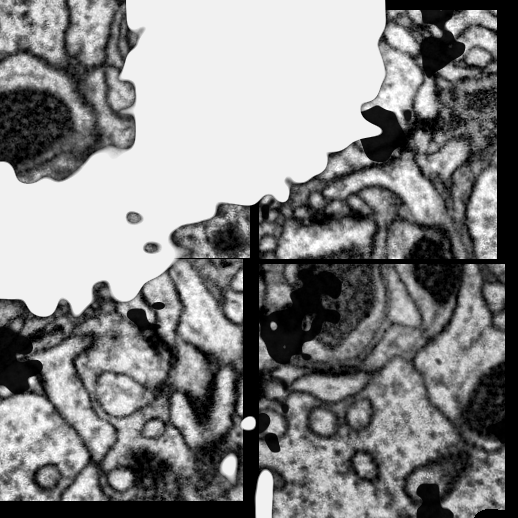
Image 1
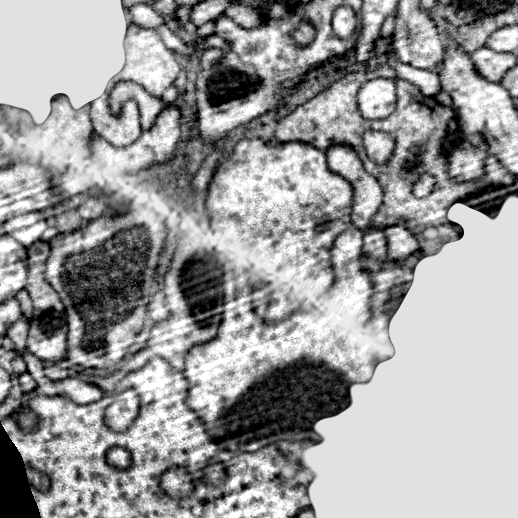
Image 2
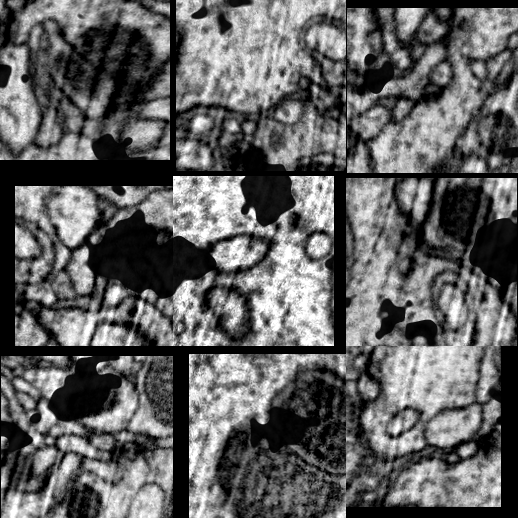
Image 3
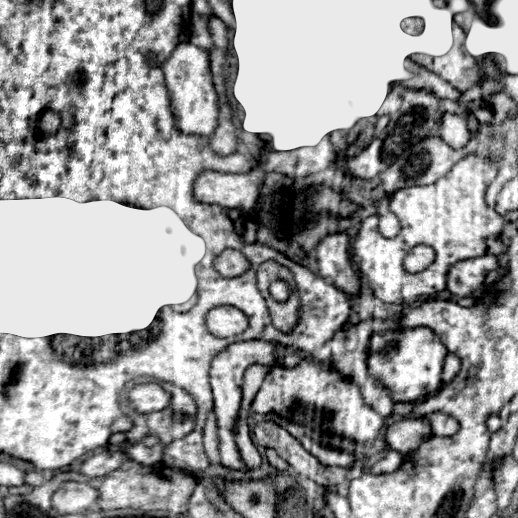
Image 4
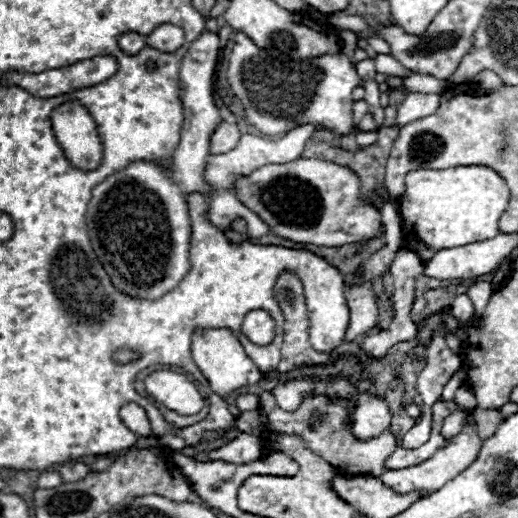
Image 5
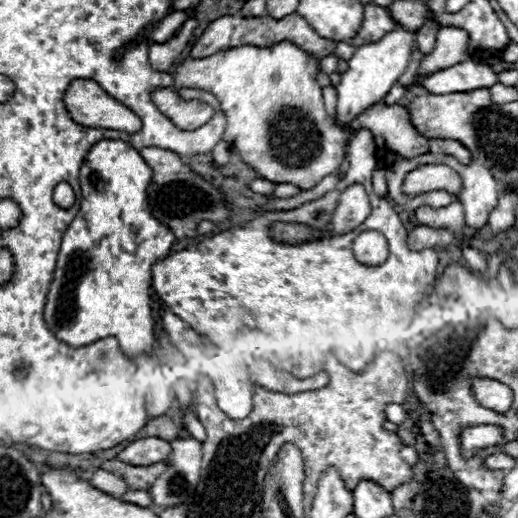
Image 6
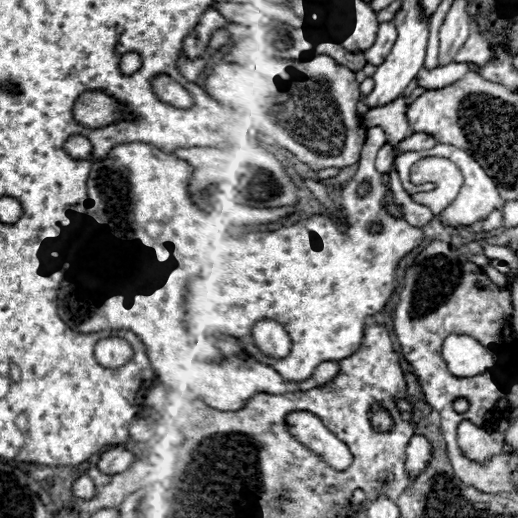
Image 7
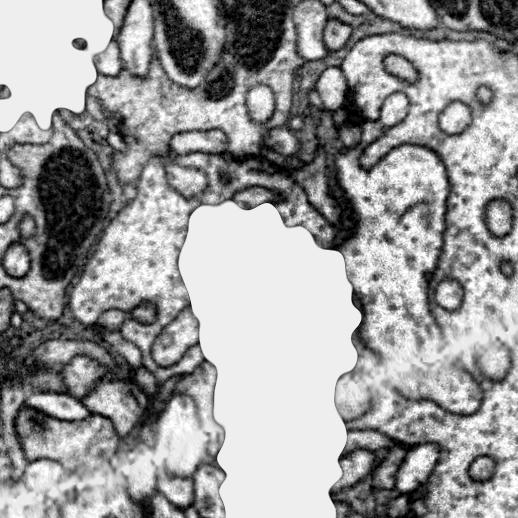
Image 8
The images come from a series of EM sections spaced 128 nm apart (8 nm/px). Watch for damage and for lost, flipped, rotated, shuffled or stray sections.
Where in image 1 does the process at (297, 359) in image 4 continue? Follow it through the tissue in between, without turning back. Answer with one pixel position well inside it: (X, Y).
(92, 6)

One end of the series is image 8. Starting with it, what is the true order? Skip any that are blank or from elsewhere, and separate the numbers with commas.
8, 6, 7, 2, 1, 5, 3, 4

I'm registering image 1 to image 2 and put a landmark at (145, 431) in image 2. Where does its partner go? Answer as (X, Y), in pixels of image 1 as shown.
(383, 432)

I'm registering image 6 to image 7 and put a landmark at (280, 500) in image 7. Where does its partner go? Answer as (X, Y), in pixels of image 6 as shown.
(277, 501)

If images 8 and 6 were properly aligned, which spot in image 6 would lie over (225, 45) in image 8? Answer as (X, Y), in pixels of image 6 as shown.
(254, 466)

